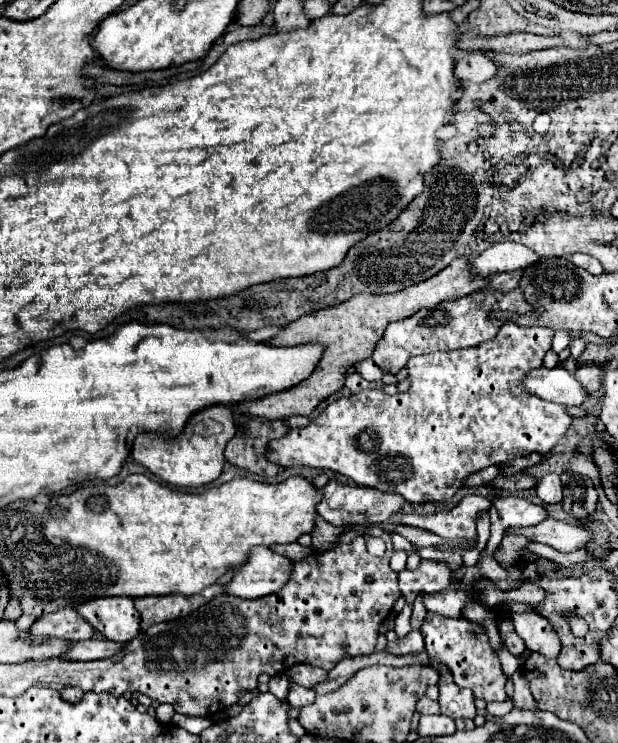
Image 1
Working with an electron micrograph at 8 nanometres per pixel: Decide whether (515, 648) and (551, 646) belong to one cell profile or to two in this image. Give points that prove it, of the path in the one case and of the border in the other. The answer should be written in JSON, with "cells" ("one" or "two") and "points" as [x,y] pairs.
{"cells":"two","points":[[510,616],[513,622],[513,627],[516,629],[518,636],[520,636],[520,638],[524,640],[526,648]]}

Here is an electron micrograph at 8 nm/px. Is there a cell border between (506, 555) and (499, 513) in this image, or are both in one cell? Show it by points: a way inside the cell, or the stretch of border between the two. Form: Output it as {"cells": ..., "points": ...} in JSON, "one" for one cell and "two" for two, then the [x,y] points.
{"cells":"two","points":[[494,554],[494,552],[496,552],[496,550],[498,549],[499,543],[501,543],[505,532],[512,530]]}

